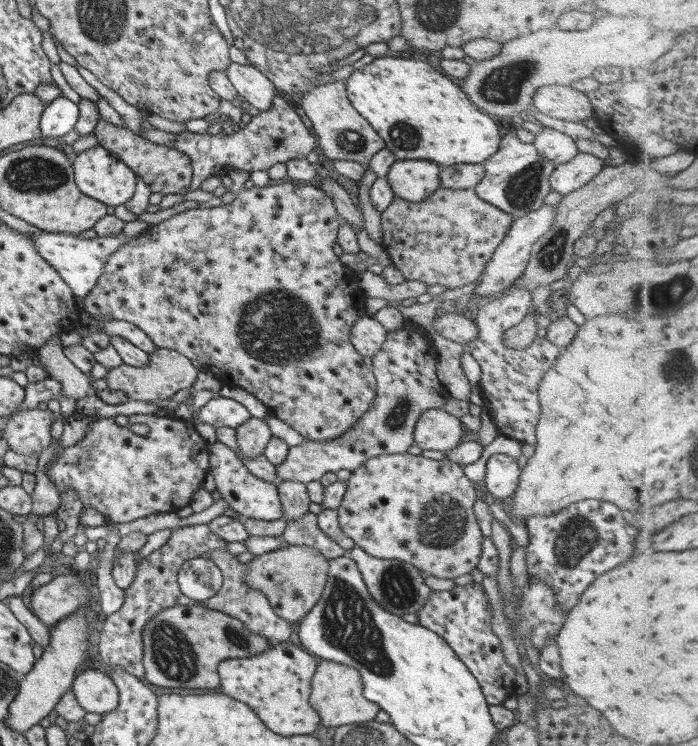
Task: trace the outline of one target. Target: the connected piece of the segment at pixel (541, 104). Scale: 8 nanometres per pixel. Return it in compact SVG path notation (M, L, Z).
M565 84L539 86L533 91L532 108L545 116L584 123L591 121L593 112L587 96Z

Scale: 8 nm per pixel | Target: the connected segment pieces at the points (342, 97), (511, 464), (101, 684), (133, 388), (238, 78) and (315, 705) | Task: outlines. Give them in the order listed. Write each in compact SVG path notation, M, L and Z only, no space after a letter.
M341 80L315 85L301 94L301 108L311 121L312 129L323 154L331 160L350 160L368 164L373 154L383 148L383 140L375 134L370 124L353 108Z
M491 454L485 463L484 483L489 500L505 501L517 487L519 466L506 454Z
M85 670L73 679L70 690L77 704L85 712L105 714L117 706L117 687L105 674L97 670Z
M158 347L148 354L148 364L138 368L121 364L116 368L109 369L105 374L105 382L109 390L121 390L130 396L131 400L150 402L151 400L169 399L177 390L188 389L197 378L198 370L191 366L190 361L168 349Z
M230 62L229 66L225 68L224 73L229 79L229 82L233 85L236 93L239 97L245 100L245 105L249 110L254 112L265 112L269 110L272 102L272 98L277 94L277 90L274 88L273 83L269 81L259 69L250 65L241 65L238 63Z
M323 660L317 663L317 670L313 674L313 696L309 696L309 706L319 714L323 726L343 726L355 723L365 723L374 720L377 711L377 704L365 700L363 696L363 684L357 670Z

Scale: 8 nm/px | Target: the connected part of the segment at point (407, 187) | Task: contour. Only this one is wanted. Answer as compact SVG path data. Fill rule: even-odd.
M396 160L384 178L394 196L409 202L419 202L433 194L441 184L440 169L429 160Z

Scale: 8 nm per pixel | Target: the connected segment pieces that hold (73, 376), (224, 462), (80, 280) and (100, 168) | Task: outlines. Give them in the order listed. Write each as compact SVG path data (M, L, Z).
M58 337L47 340L35 354L41 364L41 369L47 374L47 379L56 381L60 387L61 396L80 399L91 394L88 376L81 373L62 354L63 347L59 345Z
M219 441L208 445L208 454L210 455L209 474L215 481L215 490L228 508L248 519L270 521L281 518L283 508L281 508L279 496L273 484L261 481L250 474L237 454Z
M26 232L35 243L35 249L42 259L45 259L57 274L61 276L63 282L70 288L72 295L77 298L85 299L91 288L97 284L105 260L113 254L121 246L125 244L128 238L124 233L117 233L116 235L97 236L91 239L79 238L73 234L64 233L47 233L33 234Z
M95 145L77 153L71 167L77 189L105 206L115 207L124 204L134 193L136 174L121 160L117 160L117 156L113 156L101 146Z

